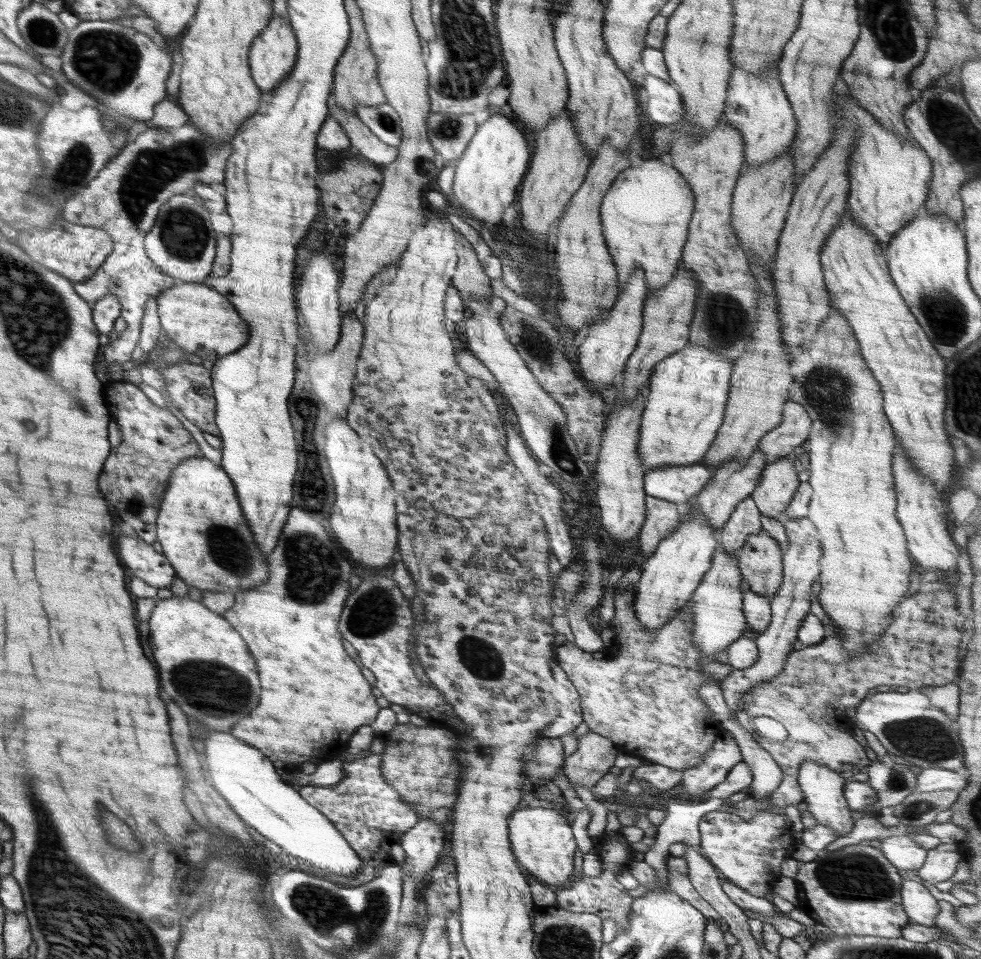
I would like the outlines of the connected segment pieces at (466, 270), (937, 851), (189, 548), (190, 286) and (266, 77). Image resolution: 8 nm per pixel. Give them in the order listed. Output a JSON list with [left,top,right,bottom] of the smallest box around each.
[[451,227,494,307],[917,842,962,885],[156,457,268,591],[155,282,251,363],[249,13,298,91]]

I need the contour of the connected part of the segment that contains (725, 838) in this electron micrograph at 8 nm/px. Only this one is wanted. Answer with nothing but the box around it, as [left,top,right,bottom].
[699,810,796,899]

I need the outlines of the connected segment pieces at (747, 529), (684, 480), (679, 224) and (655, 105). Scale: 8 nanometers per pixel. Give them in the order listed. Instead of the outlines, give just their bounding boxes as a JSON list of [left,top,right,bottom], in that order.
[[722,497,762,555],[643,463,713,507],[600,159,694,294],[642,75,684,125]]

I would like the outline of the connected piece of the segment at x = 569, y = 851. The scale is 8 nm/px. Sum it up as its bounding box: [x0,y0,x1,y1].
[508,808,577,887]

